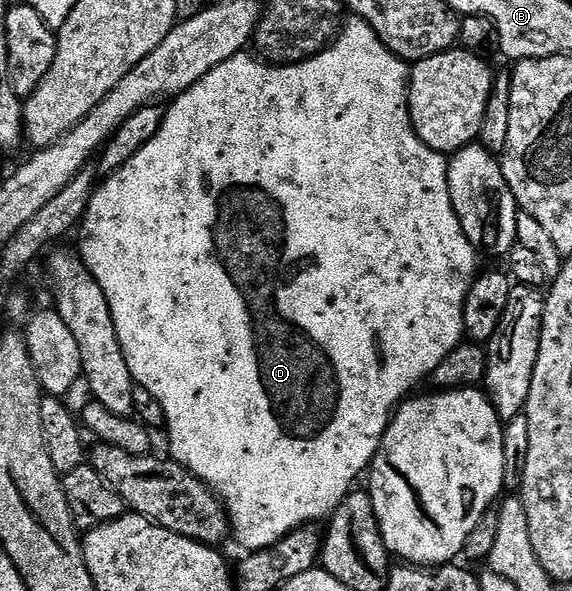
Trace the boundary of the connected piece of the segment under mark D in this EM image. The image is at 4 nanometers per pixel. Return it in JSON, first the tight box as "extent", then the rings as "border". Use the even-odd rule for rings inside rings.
{"extent":[79,19,479,551],"border":[[[353,19],[350,22],[350,25],[348,22],[340,30],[339,36],[328,49],[323,50],[322,53],[316,53],[313,57],[308,57],[305,61],[300,61],[297,65],[266,63],[256,56],[248,57],[248,52],[242,51],[236,53],[231,59],[219,63],[219,67],[215,67],[207,75],[203,75],[199,83],[195,83],[185,93],[176,97],[170,104],[173,106],[168,106],[165,121],[156,135],[129,162],[112,174],[106,180],[109,182],[105,186],[102,184],[94,192],[93,198],[89,201],[89,209],[85,212],[85,219],[79,226],[79,234],[81,233],[79,256],[89,268],[89,274],[99,283],[99,287],[103,287],[103,295],[111,307],[117,338],[123,355],[127,359],[127,367],[131,371],[134,382],[140,388],[142,385],[161,404],[161,409],[165,412],[165,421],[169,424],[169,449],[173,452],[170,453],[172,460],[189,470],[199,480],[204,481],[221,498],[229,514],[232,540],[237,540],[245,551],[272,549],[293,530],[308,526],[310,523],[317,523],[313,521],[319,520],[320,517],[328,518],[339,502],[354,488],[353,480],[361,472],[364,474],[370,468],[373,456],[376,455],[377,448],[381,446],[390,420],[395,410],[402,404],[403,398],[412,394],[414,392],[412,389],[424,377],[426,380],[435,371],[435,367],[439,367],[439,363],[443,363],[443,359],[451,355],[454,347],[462,344],[465,337],[463,307],[469,289],[479,273],[478,250],[474,249],[467,239],[449,194],[449,161],[442,154],[424,145],[416,130],[413,129],[413,119],[409,114],[410,66],[385,46],[377,32],[367,22],[360,19]]]}

